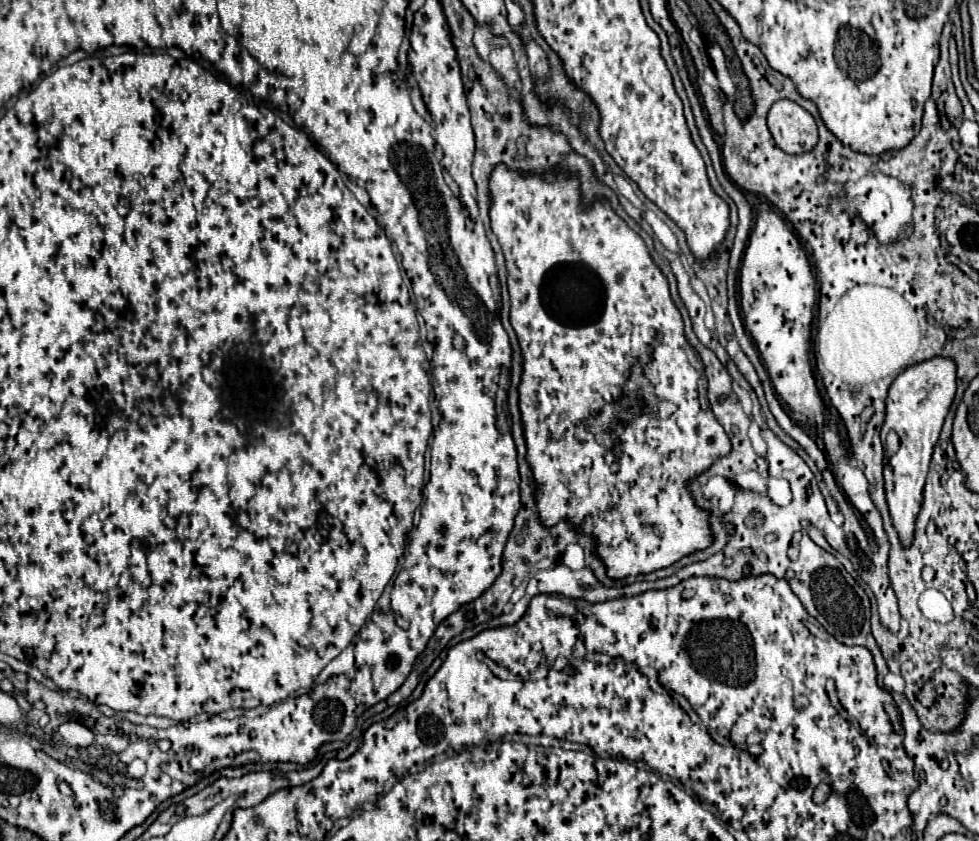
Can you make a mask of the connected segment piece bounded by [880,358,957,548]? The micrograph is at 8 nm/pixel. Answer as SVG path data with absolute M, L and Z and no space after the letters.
M933 358L903 370L889 388L887 416L883 422L880 438L884 443L889 430L895 430L901 440L901 448L895 456L887 460L883 478L889 514L903 548L909 548L913 540L915 518L923 502L923 488L929 472L933 446L937 444L943 420L955 396L955 370L957 368L951 358Z

